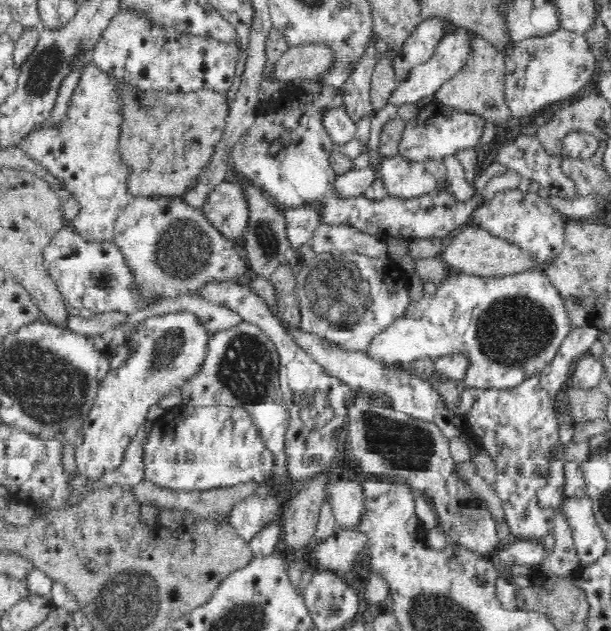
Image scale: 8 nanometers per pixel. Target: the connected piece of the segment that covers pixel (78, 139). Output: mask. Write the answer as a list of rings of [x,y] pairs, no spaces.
[[[94,64],[83,71],[80,87],[74,96],[71,117],[61,133],[54,133],[47,125],[33,131],[20,142],[33,159],[47,167],[55,177],[65,181],[72,197],[81,202],[81,211],[72,220],[79,236],[87,242],[104,243],[114,240],[115,223],[124,207],[132,200],[128,192],[126,175],[116,154],[117,132],[120,124],[117,94],[113,90],[113,76]]]

